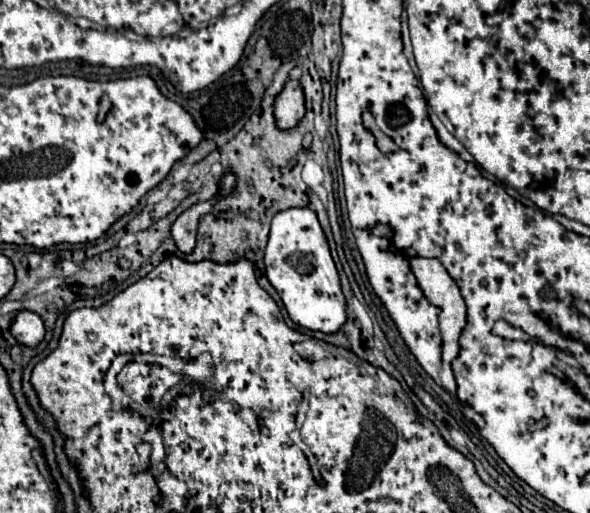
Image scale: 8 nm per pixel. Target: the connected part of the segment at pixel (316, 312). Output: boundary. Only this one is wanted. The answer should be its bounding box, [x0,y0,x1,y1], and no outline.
[264,208,346,334]

